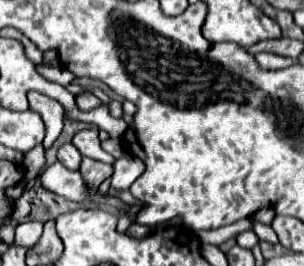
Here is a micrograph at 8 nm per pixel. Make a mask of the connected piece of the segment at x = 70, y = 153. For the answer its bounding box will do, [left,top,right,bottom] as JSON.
[58,143,82,171]

